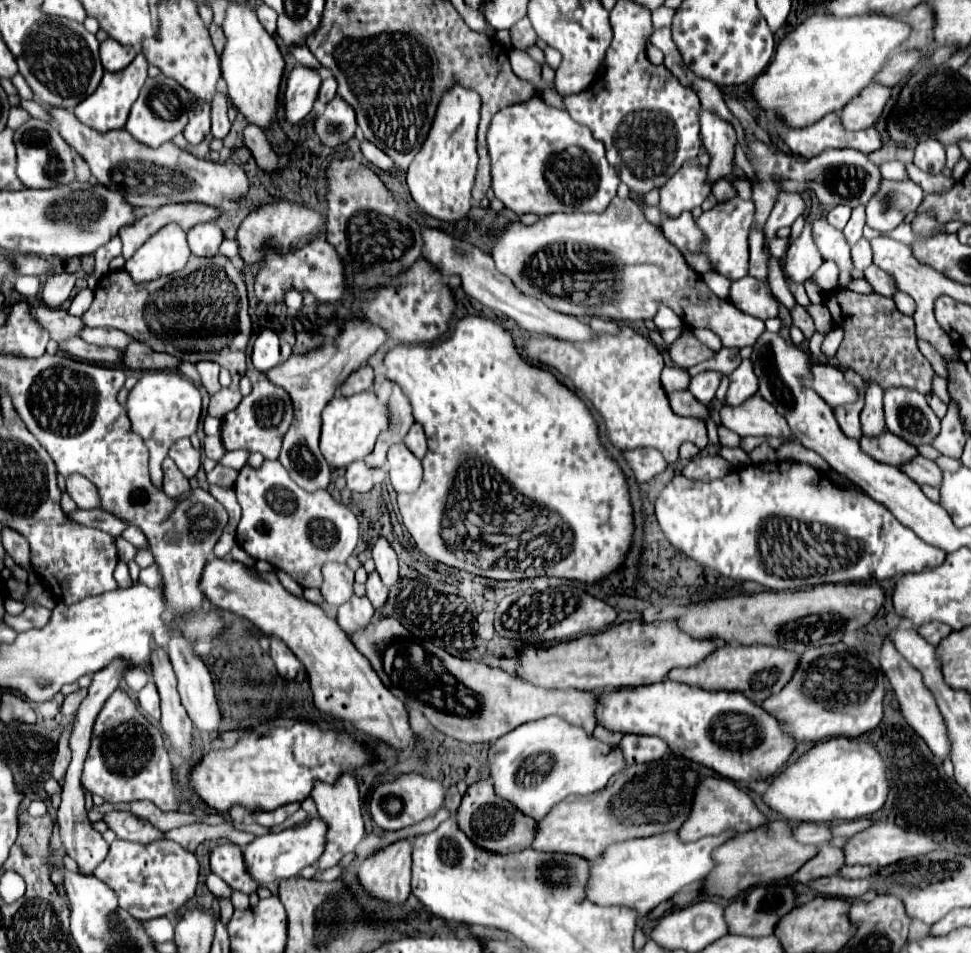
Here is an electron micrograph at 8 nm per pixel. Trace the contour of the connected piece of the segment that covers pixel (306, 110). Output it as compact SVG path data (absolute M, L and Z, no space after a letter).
M295 67L287 79L285 91L285 115L289 123L299 123L305 115L311 113L313 103L319 95L321 75L317 69Z

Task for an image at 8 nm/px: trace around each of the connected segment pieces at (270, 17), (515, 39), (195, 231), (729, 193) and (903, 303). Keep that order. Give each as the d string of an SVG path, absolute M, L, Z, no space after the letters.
M259 5L257 7L257 17L263 23L263 27L267 29L267 33L273 35L275 29L277 29L277 15L275 15L275 11L271 7L267 7L267 5Z
M523 19L515 27L511 27L511 43L517 49L529 49L537 43L537 33L533 31L529 19Z
M201 223L199 227L193 227L187 233L187 241L189 241L193 255L213 257L219 251L219 245L223 241L223 233L215 223Z
M721 179L719 183L715 183L715 187L711 189L711 193L717 197L717 201L727 201L727 199L737 197L731 179Z
M897 291L897 293L893 295L893 301L895 301L895 305L899 307L899 311L903 311L905 315L913 315L913 313L915 313L915 301L913 301L907 293Z

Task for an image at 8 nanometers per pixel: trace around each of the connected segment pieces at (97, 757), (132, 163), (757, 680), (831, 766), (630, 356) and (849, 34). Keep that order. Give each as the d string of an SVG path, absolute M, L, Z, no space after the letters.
M115 689L93 725L91 747L87 751L81 777L83 787L91 793L99 793L105 801L131 803L147 799L161 811L177 811L179 799L171 779L171 769L173 763L163 745L161 731L139 713L137 705L125 691Z
M49 109L53 125L63 139L89 163L93 177L111 191L117 191L129 205L143 209L157 209L167 203L205 203L223 213L225 199L241 199L249 191L249 181L243 167L235 163L215 163L199 159L175 143L165 143L157 149L145 147L131 137L129 131L117 129L99 133L83 125L75 113L63 109Z
M725 645L723 649L715 649L711 655L707 655L701 663L687 667L687 669L671 669L667 679L687 683L691 687L699 687L705 691L739 691L747 699L761 703L765 697L779 693L787 681L791 679L791 673L795 673L795 663L799 661L797 655L791 651L775 649L775 647L763 647L763 645Z
M833 737L813 745L797 761L787 765L769 789L763 793L763 803L781 813L787 821L835 823L867 817L883 807L887 799L885 763L871 745L857 739Z
M621 327L619 335L607 335L607 333L599 333L597 339L587 341L587 343L571 343L571 341L561 341L555 337L529 337L525 343L525 357L529 361L535 363L545 363L555 367L559 373L563 373L565 377L569 377L575 385L575 389L579 389L597 409L597 413L603 417L609 439L615 447L619 449L637 449L637 447L655 447L663 453L663 457L667 459L667 463L673 463L677 459L679 447L683 443L693 443L699 449L707 447L707 427L701 419L697 417L681 417L675 415L669 399L661 387L661 369L663 369L663 355L659 353L659 349L645 337L641 337L639 333L635 333L629 327Z
M811 15L791 31L775 49L763 75L751 87L751 95L763 111L771 111L789 127L801 129L823 119L827 113L841 111L847 99L867 87L883 67L887 55L895 51L911 33L911 27L885 15Z

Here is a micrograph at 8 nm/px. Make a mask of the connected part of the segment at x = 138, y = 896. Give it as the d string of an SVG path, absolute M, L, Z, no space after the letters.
M115 839L111 843L109 855L93 871L93 875L115 891L119 907L129 911L135 919L147 921L175 913L195 895L199 863L193 853L185 851L181 845L169 839L147 845Z

